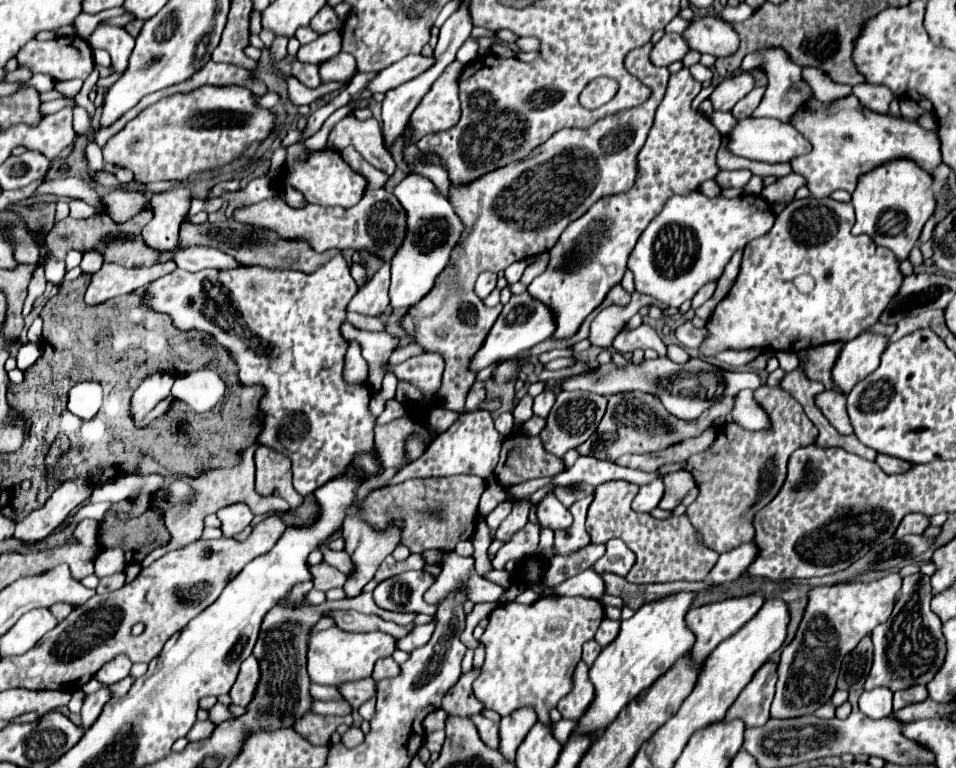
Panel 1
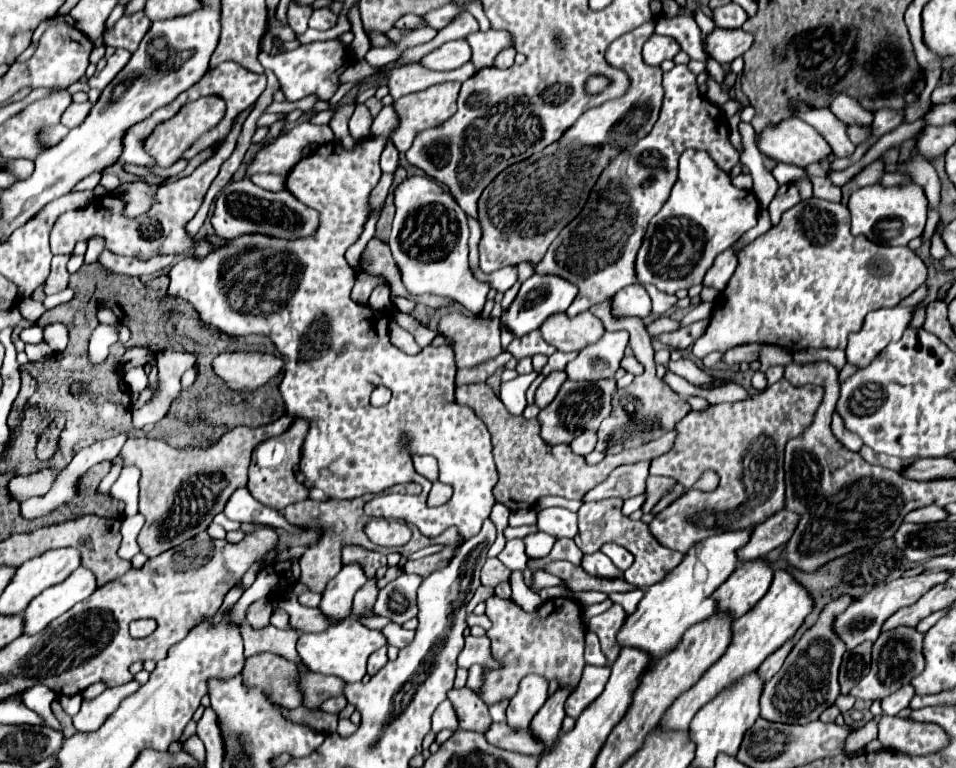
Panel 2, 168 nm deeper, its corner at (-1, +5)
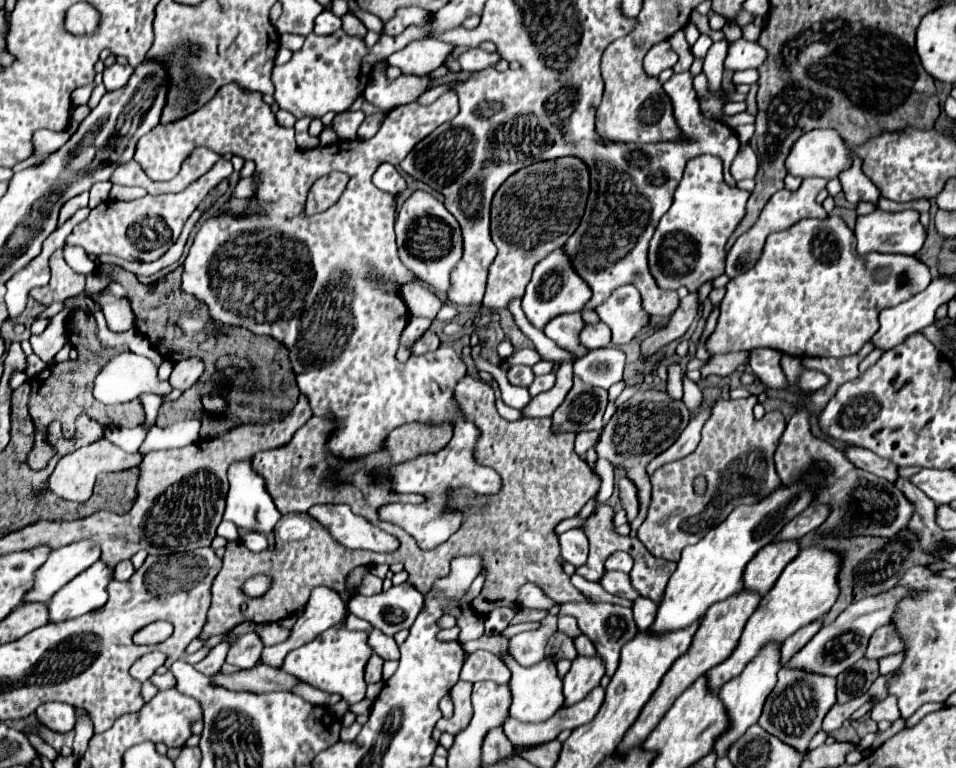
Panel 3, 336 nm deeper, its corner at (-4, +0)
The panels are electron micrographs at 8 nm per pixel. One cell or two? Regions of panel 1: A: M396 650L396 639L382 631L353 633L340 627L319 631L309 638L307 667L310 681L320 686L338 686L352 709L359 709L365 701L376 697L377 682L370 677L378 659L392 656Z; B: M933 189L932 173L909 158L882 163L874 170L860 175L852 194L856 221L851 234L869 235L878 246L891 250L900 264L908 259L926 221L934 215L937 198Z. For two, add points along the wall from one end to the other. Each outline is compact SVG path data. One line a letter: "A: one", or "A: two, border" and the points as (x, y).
A: two, border (369, 676), (344, 682), (338, 686)
B: one

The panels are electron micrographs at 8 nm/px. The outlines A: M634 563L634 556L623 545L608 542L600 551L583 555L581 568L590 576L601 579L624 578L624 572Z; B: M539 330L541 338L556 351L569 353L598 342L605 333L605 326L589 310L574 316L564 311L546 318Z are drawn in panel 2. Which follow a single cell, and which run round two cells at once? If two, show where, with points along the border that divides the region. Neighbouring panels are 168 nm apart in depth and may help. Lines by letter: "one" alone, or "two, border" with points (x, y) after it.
A: two, border (598, 551), (601, 551), (619, 569), (624, 571)
B: one

